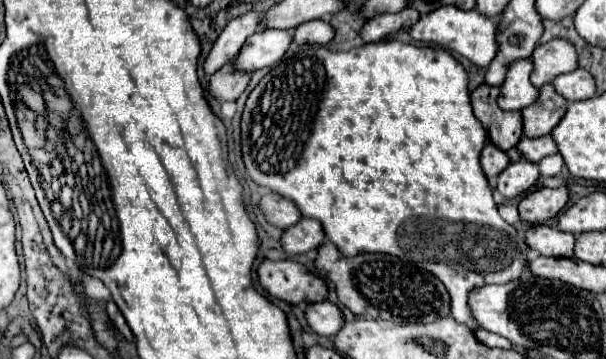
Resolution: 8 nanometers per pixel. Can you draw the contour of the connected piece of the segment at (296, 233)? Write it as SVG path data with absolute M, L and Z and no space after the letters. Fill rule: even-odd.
M317 219L299 221L299 225L293 225L283 233L283 247L289 255L301 255L319 249L319 245L325 241L323 225Z

